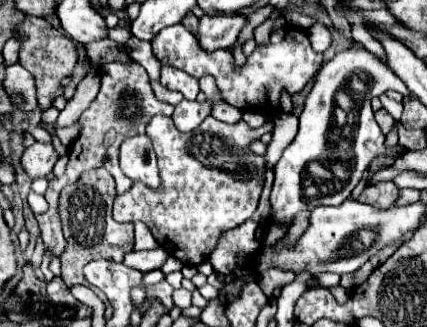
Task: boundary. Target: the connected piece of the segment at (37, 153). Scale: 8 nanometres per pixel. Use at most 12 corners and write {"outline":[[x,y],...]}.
{"outline":[[35,142],[23,154],[27,176],[49,176],[57,152],[51,142]]}

